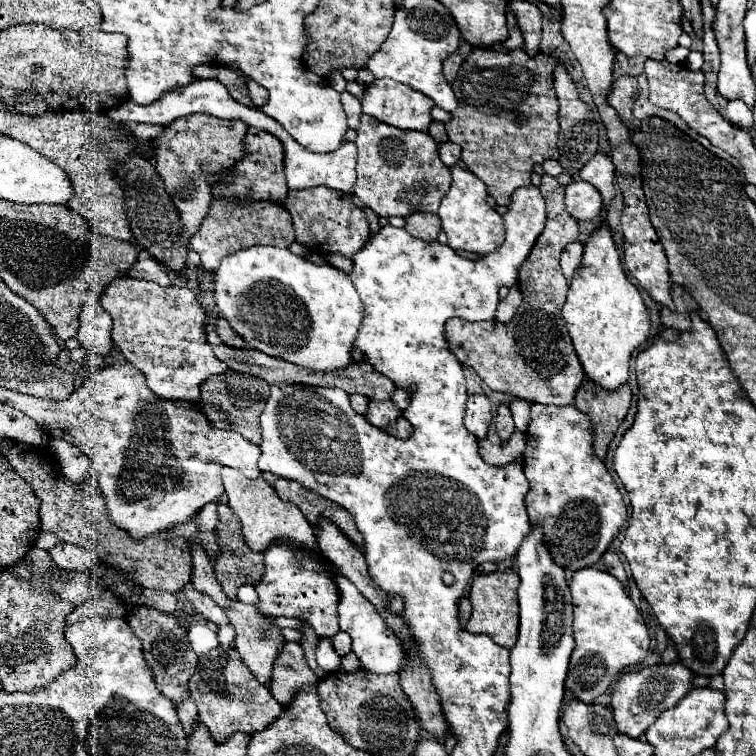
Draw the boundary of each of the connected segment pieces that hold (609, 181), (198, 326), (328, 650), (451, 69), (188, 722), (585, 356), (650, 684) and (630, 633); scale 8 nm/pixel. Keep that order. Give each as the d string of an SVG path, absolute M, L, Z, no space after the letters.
M597 152L581 170L579 170L579 178L587 180L591 184L595 184L595 188L601 192L603 196L603 204L607 206L615 194L615 166L609 158L609 154L605 152Z
M117 278L113 284L105 288L101 304L113 318L111 334L115 346L123 352L129 364L137 366L145 374L149 388L159 396L165 396L169 400L197 400L201 382L205 382L213 374L225 374L229 370L229 366L215 358L213 350L205 340L203 324L207 314L199 308L199 302L191 294L191 290L177 286L161 288L159 284L135 278Z
M321 638L319 646L317 646L317 664L321 668L325 668L327 672L333 672L339 668L341 664L341 656L337 656L333 652L333 646L329 644L329 638Z
M455 52L455 54L451 54L445 62L443 62L443 74L445 74L445 78L449 80L449 82L453 82L455 80L455 76L457 76L457 72L459 72L459 68L461 68L461 56Z
M193 698L177 702L177 712L179 712L179 720L181 720L183 728L185 728L185 734L191 734L193 724L197 720L197 706L195 706Z
M607 224L589 236L581 268L571 278L563 318L585 378L613 392L629 382L629 360L649 336L649 314L635 284L627 278Z
M681 662L655 664L623 674L611 692L611 708L617 722L617 730L631 738L641 738L661 712L675 706L693 688L693 680L693 672Z
M595 568L577 570L569 582L573 596L573 638L575 650L569 662L567 688L583 702L595 702L601 696L613 678L627 668L643 662L649 650L649 634L645 622L619 584L615 576L609 572L601 572Z

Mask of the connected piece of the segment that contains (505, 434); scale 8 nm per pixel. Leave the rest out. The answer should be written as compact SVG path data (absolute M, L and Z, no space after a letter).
M501 404L497 408L497 414L495 414L495 426L497 426L497 434L501 440L509 440L515 426L513 426L513 418L511 418L511 412L509 412L509 406L507 404Z

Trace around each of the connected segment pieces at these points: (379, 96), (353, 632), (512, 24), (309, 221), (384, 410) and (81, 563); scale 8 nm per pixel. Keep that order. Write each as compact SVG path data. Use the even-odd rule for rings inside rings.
M375 78L369 86L365 86L363 98L361 98L361 108L365 114L391 124L395 128L401 130L419 130L419 132L427 132L429 124L431 124L431 108L433 108L433 100L427 98L423 92L411 88L409 84L401 84L389 78Z
M333 568L331 572L339 588L339 627L340 631L347 632L353 640L353 654L359 658L361 666L369 672L375 674L389 674L389 672L399 672L401 664L405 662L405 646L393 632L387 632L385 621L377 618L375 608L361 596L361 592L337 570Z
M507 12L507 28L509 28L509 38L503 42L503 46L507 50L523 48L523 36L521 36L521 30L517 26L517 20L515 20L515 14L513 12Z
M325 186L309 190L289 190L285 198L285 208L293 216L293 230L299 244L311 246L311 250L327 254L339 252L351 258L369 238L369 224L365 212L355 204L351 194L329 190Z
M371 400L365 414L365 418L377 428L385 428L393 424L399 416L401 416L401 410L397 410L397 406L389 400Z
M57 544L49 550L51 558L57 560L59 568L67 568L67 570L83 570L89 572L89 566L93 566L95 554L87 552L85 548L79 548L75 544Z

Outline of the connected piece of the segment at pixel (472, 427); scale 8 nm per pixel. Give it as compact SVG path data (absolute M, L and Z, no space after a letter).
M469 396L467 400L467 412L465 412L465 428L477 436L479 440L483 440L487 436L487 428L491 424L493 416L491 416L491 404L487 400L487 396Z

